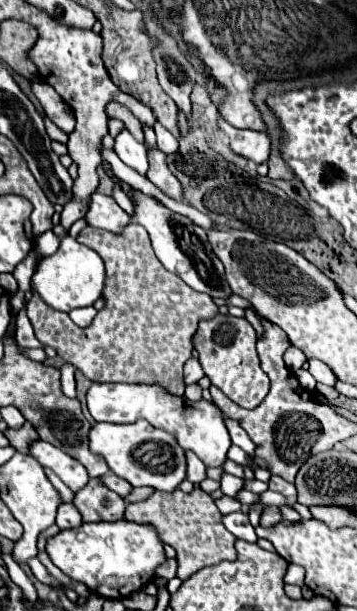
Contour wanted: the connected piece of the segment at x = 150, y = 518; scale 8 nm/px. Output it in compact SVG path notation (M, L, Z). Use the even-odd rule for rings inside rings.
M176 488L174 492L154 492L148 500L128 504L124 512L126 520L150 522L158 528L162 542L170 544L178 552L178 578L188 580L202 566L212 566L222 560L236 560L236 536L222 524L222 514L216 508L210 494L202 488L194 488L190 494Z

